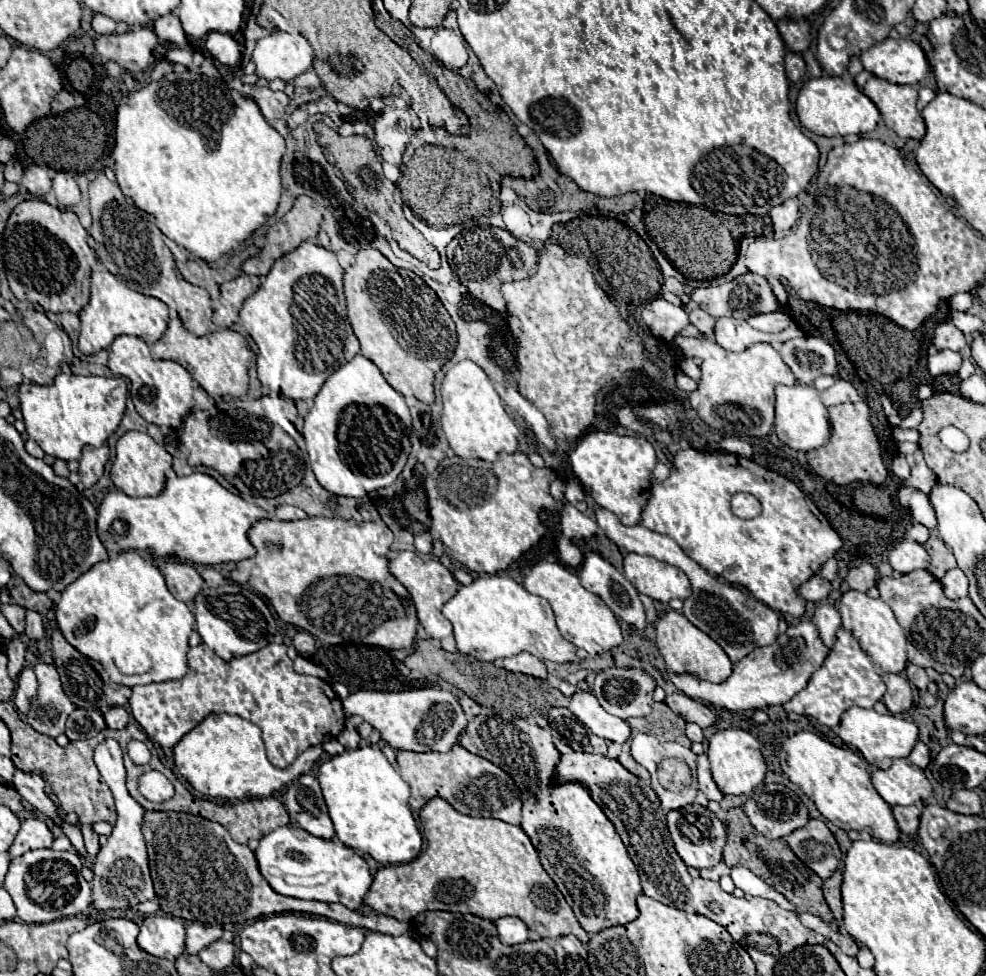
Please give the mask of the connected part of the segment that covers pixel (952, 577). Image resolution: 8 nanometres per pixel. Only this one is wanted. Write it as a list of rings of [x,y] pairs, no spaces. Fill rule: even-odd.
[[[952,568],[944,574],[944,578],[940,580],[942,582],[942,588],[944,588],[944,594],[948,598],[964,598],[968,596],[968,578],[964,576],[964,572],[960,568]]]

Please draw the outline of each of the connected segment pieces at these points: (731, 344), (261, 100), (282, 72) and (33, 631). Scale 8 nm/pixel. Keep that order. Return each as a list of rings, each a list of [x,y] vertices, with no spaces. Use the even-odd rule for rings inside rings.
[[[718,318],[714,326],[714,340],[732,352],[742,352],[744,348],[756,344],[756,342],[774,342],[776,336],[764,334],[748,326],[746,320],[736,318]]]
[[[244,84],[242,90],[240,90],[244,96],[250,96],[256,100],[256,104],[260,106],[262,114],[266,120],[276,120],[276,118],[282,118],[284,116],[284,110],[290,102],[290,98],[284,94],[284,92],[272,92],[270,88],[260,88],[260,86],[250,86],[250,84]]]
[[[274,32],[258,40],[252,62],[256,64],[256,76],[274,80],[282,78],[292,82],[298,74],[312,68],[312,48],[302,34]]]
[[[28,610],[26,612],[26,634],[32,640],[40,640],[44,636],[44,626],[42,626],[42,618],[38,612]]]

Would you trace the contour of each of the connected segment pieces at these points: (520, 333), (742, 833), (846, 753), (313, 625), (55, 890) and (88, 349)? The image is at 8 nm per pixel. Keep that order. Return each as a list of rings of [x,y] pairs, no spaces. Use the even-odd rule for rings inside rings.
[[[550,242],[540,250],[538,272],[532,278],[502,284],[502,294],[507,304],[508,326],[520,344],[516,354],[520,364],[518,392],[544,414],[556,440],[572,442],[586,434],[594,421],[596,392],[602,386],[610,384],[616,376],[636,368],[642,368],[654,378],[662,376],[660,368],[646,358],[642,340],[638,336],[632,336],[616,306],[608,300],[604,290],[596,286],[590,264],[584,258],[566,254],[556,242]]]
[[[742,808],[728,810],[724,824],[728,830],[728,842],[724,846],[724,860],[728,866],[740,864],[740,866],[750,868],[766,884],[774,886],[774,890],[784,894],[786,900],[790,900],[798,910],[810,912],[810,914],[822,918],[822,922],[826,922],[832,930],[838,930],[838,924],[822,896],[822,878],[818,874],[814,874],[808,866],[804,866],[804,862],[790,850],[786,840],[766,840],[764,836],[760,836],[754,830],[754,826],[748,822]],[[742,838],[748,838],[748,844],[744,844]],[[752,864],[756,864],[756,866],[752,866]]]
[[[796,732],[786,738],[780,748],[780,764],[792,784],[796,784],[818,808],[818,812],[842,830],[868,832],[880,842],[896,842],[900,836],[898,824],[890,812],[888,802],[874,790],[866,760],[850,748],[834,746],[814,732]]]
[[[371,505],[369,522],[344,520],[344,518],[306,518],[306,520],[272,520],[262,518],[248,530],[248,540],[256,548],[256,556],[242,560],[230,572],[238,584],[248,584],[262,594],[276,610],[276,614],[326,644],[358,642],[382,648],[406,648],[414,644],[418,618],[416,608],[404,586],[392,578],[386,554],[394,542],[390,528],[384,524],[375,505]]]
[[[50,848],[30,850],[10,862],[4,888],[16,904],[18,918],[22,922],[52,922],[84,912],[90,904],[90,886],[80,874],[82,862],[74,850],[54,852]]]
[[[98,270],[98,272],[92,272],[90,302],[86,308],[80,310],[80,320],[82,320],[82,330],[80,330],[80,340],[78,340],[80,352],[92,354],[96,358],[96,364],[107,366],[106,362],[101,362],[103,360],[97,356],[98,350],[108,348],[114,342],[114,338],[122,334],[138,336],[148,346],[158,342],[168,326],[168,306],[158,298],[144,296],[130,290],[120,278],[116,278],[108,270]]]

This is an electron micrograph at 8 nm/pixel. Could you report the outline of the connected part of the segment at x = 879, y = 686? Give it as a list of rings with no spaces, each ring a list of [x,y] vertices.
[[[838,628],[836,642],[834,642],[830,654],[826,656],[824,664],[812,674],[808,686],[802,692],[798,692],[788,704],[784,704],[784,710],[788,706],[786,712],[812,716],[820,724],[834,728],[840,724],[840,716],[844,710],[848,710],[852,706],[872,708],[874,702],[882,700],[884,692],[886,692],[886,686],[882,682],[882,676],[874,670],[870,658],[864,654],[864,650],[856,642],[856,638],[848,630]]]

